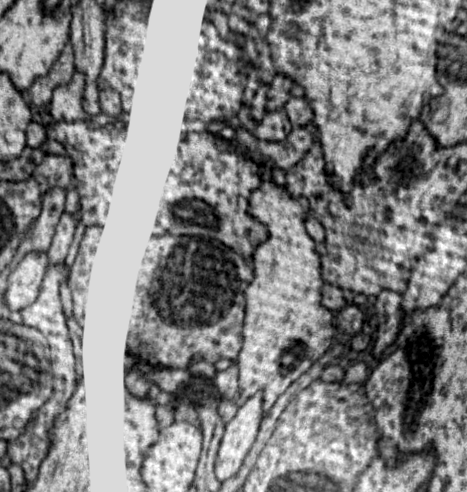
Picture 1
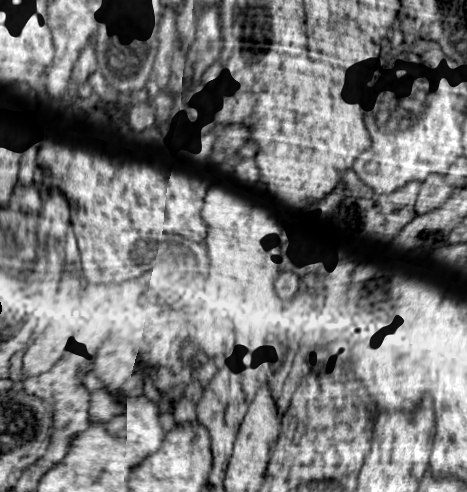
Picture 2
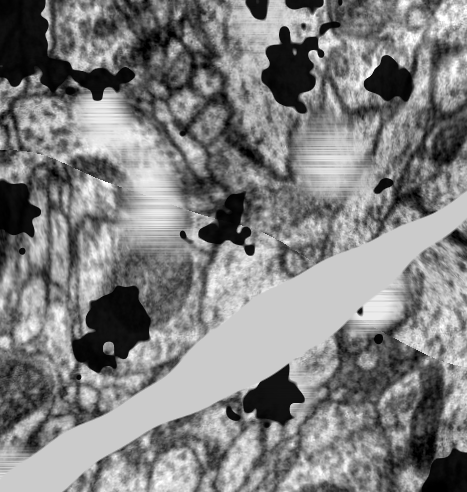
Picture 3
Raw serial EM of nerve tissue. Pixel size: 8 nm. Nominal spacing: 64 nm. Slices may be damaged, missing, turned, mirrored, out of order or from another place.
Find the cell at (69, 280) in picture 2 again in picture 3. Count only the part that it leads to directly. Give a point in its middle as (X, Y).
(61, 253)

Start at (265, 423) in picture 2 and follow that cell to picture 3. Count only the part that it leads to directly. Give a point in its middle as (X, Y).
(241, 458)

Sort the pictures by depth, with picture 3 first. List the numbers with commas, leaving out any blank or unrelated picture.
3, 1, 2

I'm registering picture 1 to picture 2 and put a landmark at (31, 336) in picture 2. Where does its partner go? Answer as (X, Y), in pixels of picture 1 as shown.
(12, 255)

